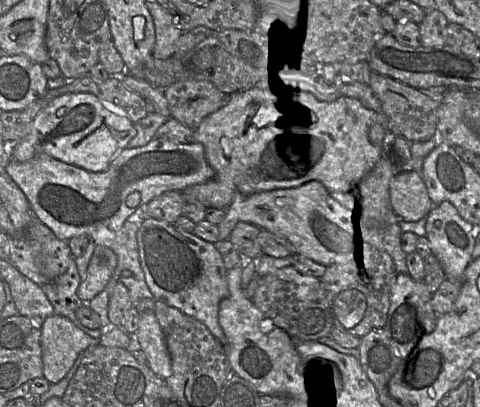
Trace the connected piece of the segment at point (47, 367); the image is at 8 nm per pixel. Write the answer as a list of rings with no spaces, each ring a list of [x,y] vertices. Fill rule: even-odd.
[[[57,314],[46,318],[41,327],[43,378],[45,378],[50,384],[60,382],[72,368],[77,355],[98,344],[98,339],[85,334],[68,318]]]

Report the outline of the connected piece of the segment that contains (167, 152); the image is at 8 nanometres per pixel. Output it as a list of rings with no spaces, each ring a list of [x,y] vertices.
[[[153,138],[149,143],[144,146],[139,146],[135,148],[124,148],[120,150],[110,161],[108,168],[101,172],[88,171],[84,168],[64,163],[47,155],[38,155],[36,158],[26,162],[19,162],[15,159],[12,159],[7,165],[6,171],[25,194],[27,200],[31,205],[35,218],[42,222],[44,225],[46,225],[48,228],[50,228],[53,233],[63,241],[69,241],[71,238],[77,236],[89,237],[100,228],[108,228],[114,231],[120,230],[129,216],[137,212],[141,212],[143,210],[143,206],[155,197],[171,190],[182,192],[190,186],[205,183],[213,179],[216,175],[214,168],[208,163],[206,159],[205,148],[201,143],[195,141],[187,143],[177,143],[171,140],[161,138]]]

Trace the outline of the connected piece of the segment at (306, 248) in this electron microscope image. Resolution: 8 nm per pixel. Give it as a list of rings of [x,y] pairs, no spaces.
[[[316,175],[288,188],[258,192],[251,195],[236,195],[227,210],[225,218],[218,224],[219,241],[228,239],[238,222],[249,222],[286,238],[294,245],[295,253],[303,254],[326,267],[343,261],[362,243],[359,222],[354,219],[352,213],[346,207],[330,196],[320,176]]]

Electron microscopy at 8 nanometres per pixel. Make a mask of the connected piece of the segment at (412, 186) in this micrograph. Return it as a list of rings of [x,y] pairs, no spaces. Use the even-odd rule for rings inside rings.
[[[400,168],[390,182],[393,209],[407,221],[418,221],[434,207],[422,175],[410,168]]]

